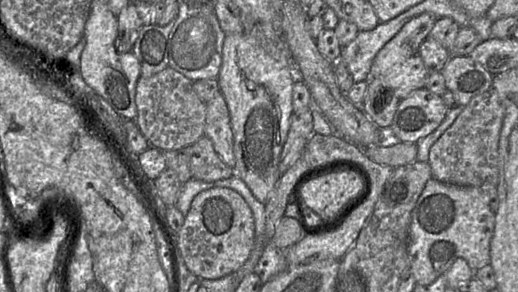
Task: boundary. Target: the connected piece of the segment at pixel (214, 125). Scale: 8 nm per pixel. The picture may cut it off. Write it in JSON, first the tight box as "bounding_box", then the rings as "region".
{"bounding_box":[205,91,236,169],"region":[[[221,91],[206,103],[205,135],[212,140],[222,161],[234,169],[236,159],[233,132],[229,110]]]}

